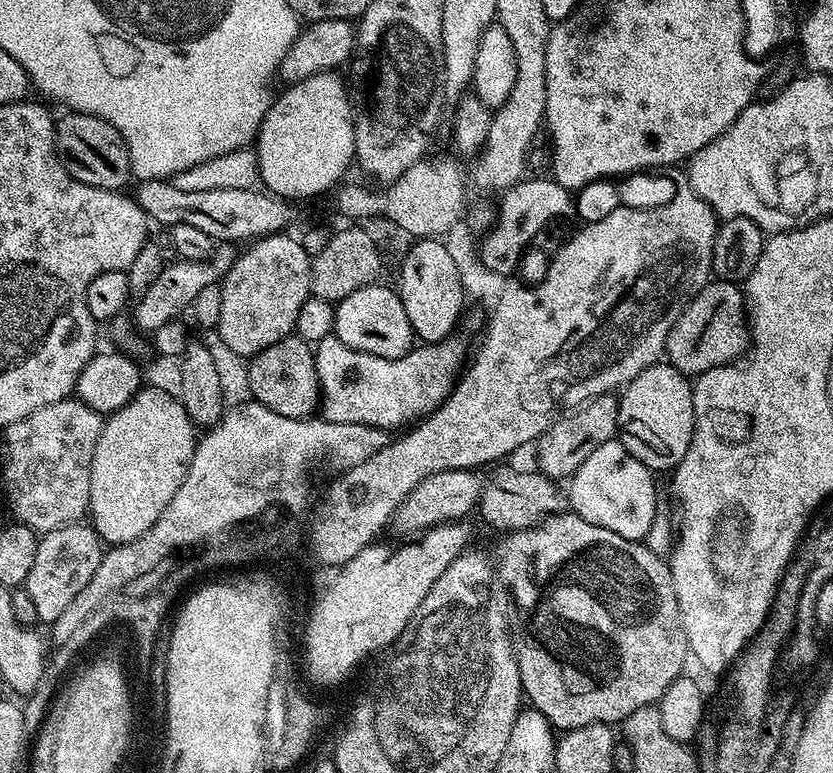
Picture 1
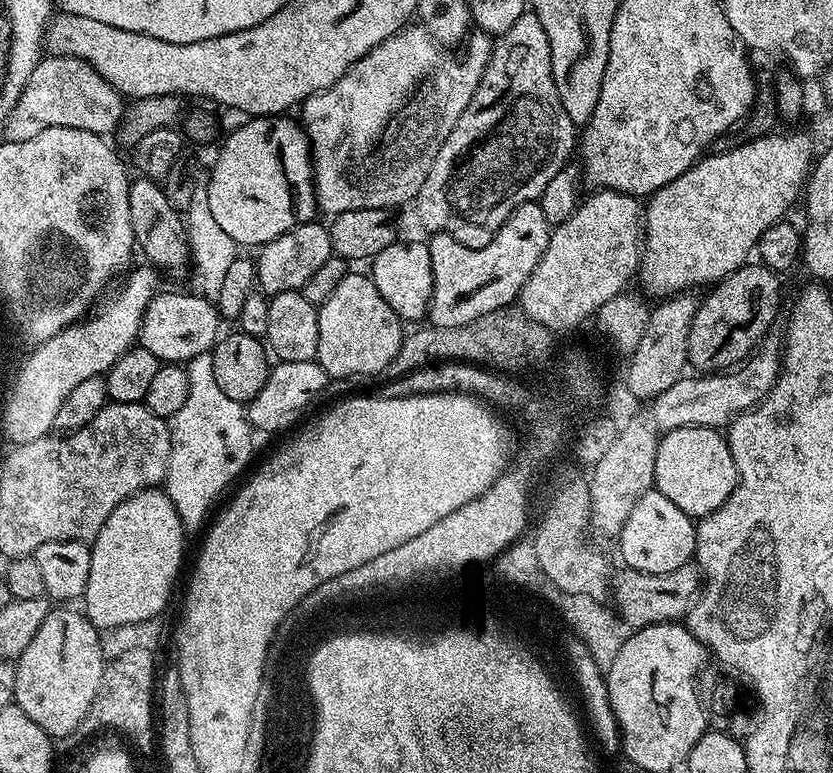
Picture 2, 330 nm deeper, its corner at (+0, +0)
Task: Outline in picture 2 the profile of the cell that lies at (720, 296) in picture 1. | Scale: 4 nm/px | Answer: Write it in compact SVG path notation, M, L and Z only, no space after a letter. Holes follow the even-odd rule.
M749 262L720 281L709 291L712 293L705 300L701 299L697 303L688 339L688 362L697 373L707 374L735 368L741 360L752 355L760 339L777 323L779 316L776 315L780 312L780 280L781 277L771 272L765 264Z

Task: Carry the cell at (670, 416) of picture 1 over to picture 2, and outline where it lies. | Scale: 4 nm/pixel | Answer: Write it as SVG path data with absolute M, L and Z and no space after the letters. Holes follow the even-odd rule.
M686 426L675 428L659 437L654 458L655 491L666 494L678 510L693 518L709 516L734 490L736 463L727 439L717 429Z

